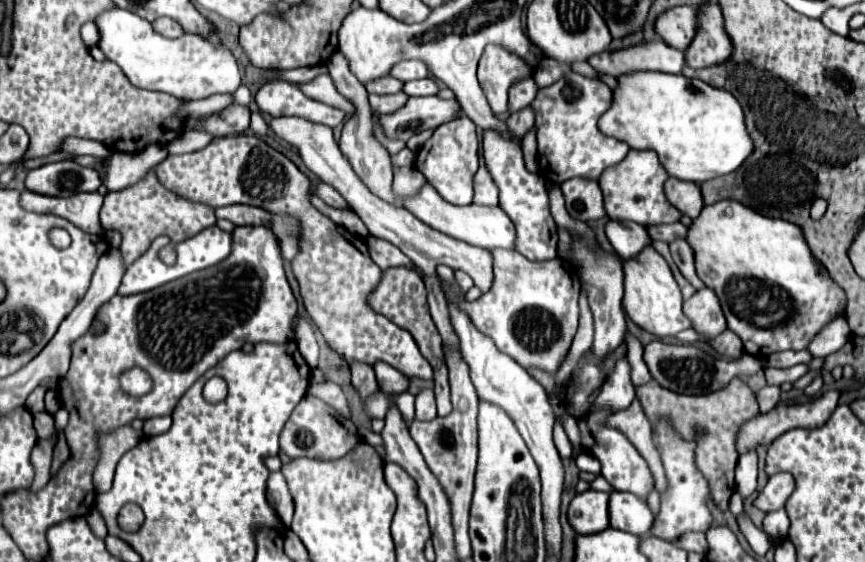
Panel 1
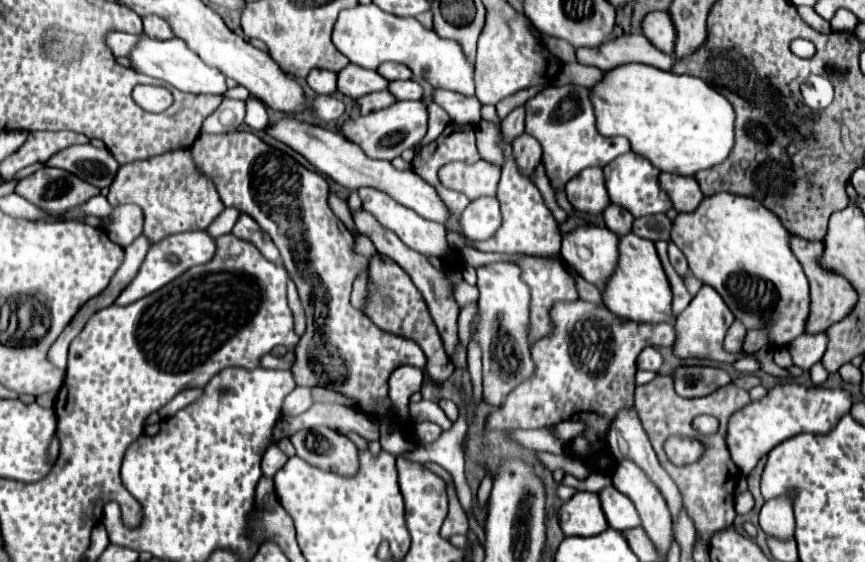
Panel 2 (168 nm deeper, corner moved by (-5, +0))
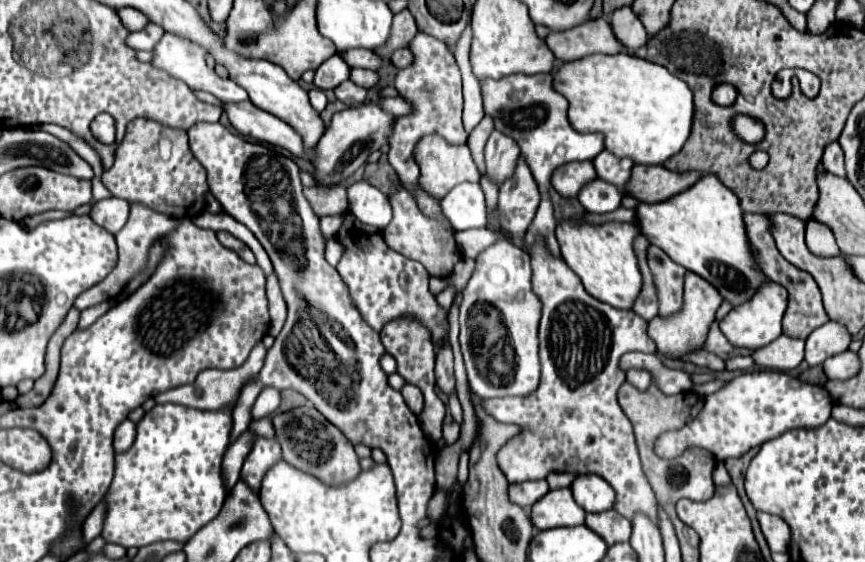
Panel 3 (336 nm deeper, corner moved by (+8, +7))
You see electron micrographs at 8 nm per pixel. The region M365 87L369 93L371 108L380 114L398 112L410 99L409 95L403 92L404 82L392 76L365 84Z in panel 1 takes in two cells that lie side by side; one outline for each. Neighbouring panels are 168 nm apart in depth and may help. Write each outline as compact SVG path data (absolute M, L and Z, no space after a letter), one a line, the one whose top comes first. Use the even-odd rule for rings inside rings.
M386 76L382 80L365 84L369 94L391 95L403 92L404 82L392 76Z
M404 92L394 93L391 95L369 94L370 106L380 114L392 114L398 112L400 108L406 105L410 99L409 95Z

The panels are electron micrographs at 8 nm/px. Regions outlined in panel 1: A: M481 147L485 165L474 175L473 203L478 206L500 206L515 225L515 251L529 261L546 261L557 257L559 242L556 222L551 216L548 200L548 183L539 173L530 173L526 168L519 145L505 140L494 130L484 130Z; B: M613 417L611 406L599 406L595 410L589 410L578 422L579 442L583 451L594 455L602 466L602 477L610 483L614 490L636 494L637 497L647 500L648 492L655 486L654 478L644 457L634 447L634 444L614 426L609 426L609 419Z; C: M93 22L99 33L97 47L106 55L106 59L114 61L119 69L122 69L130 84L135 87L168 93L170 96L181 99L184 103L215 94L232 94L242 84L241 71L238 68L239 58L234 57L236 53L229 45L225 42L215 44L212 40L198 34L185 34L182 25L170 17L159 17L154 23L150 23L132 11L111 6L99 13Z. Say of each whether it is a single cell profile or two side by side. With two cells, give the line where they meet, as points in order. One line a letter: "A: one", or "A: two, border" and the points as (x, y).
A: two, border (486, 167), (498, 189), (499, 205)
B: one
C: two, border (151, 23), (154, 29), (170, 38), (185, 34)

